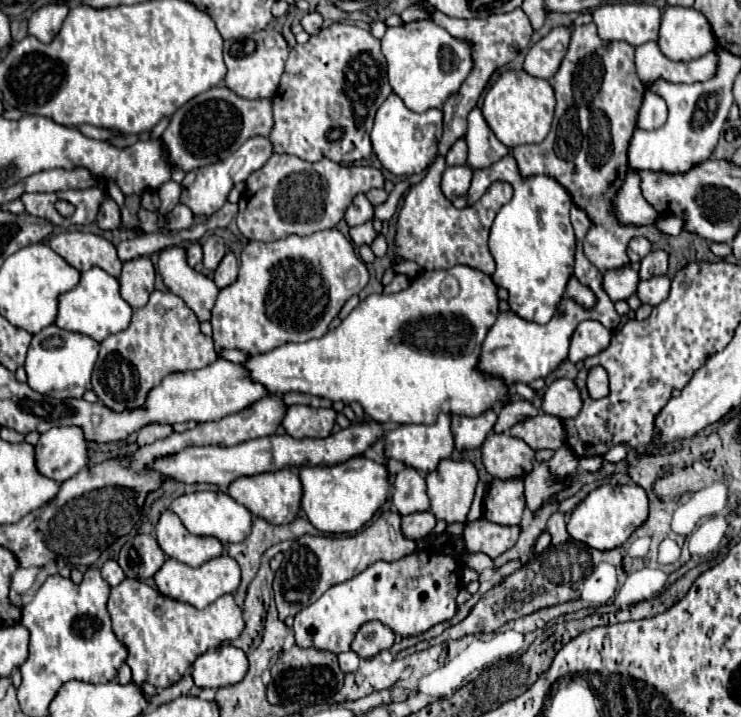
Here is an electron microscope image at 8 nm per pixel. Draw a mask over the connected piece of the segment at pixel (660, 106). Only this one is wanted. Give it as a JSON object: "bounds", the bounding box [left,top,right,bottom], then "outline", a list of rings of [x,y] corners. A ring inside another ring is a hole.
{"bounds":[637,90,667,130],"outline":[[[647,90],[645,98],[643,98],[643,106],[639,110],[637,126],[643,130],[653,130],[653,128],[661,128],[665,124],[665,120],[667,120],[665,100]]]}

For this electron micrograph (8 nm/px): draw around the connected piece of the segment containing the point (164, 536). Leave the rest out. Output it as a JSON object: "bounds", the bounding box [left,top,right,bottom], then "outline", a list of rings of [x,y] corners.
{"bounds":[157,510,223,568],"outline":[[[165,510],[159,518],[157,542],[167,556],[193,568],[199,568],[207,560],[223,554],[223,544],[217,538],[199,538],[189,534],[179,516],[171,510]]]}

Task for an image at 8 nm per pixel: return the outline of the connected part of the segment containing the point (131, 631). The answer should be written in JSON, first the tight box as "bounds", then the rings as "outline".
{"bounds":[109,578,245,688],"outline":[[[129,578],[111,588],[109,614],[115,636],[129,650],[127,664],[133,670],[133,680],[137,684],[149,682],[155,688],[177,684],[193,666],[195,656],[201,656],[207,650],[215,650],[223,642],[235,640],[245,628],[241,606],[235,604],[233,594],[225,594],[207,608],[197,610],[185,602],[163,596],[141,580]]]}

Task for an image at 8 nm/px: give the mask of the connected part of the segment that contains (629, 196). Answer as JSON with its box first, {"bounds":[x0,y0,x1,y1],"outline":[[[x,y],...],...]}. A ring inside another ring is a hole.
{"bounds":[613,168,659,224],"outline":[[[633,168],[627,172],[627,178],[615,196],[613,206],[623,224],[651,224],[659,218],[659,212],[647,204],[639,188],[639,172]]]}

